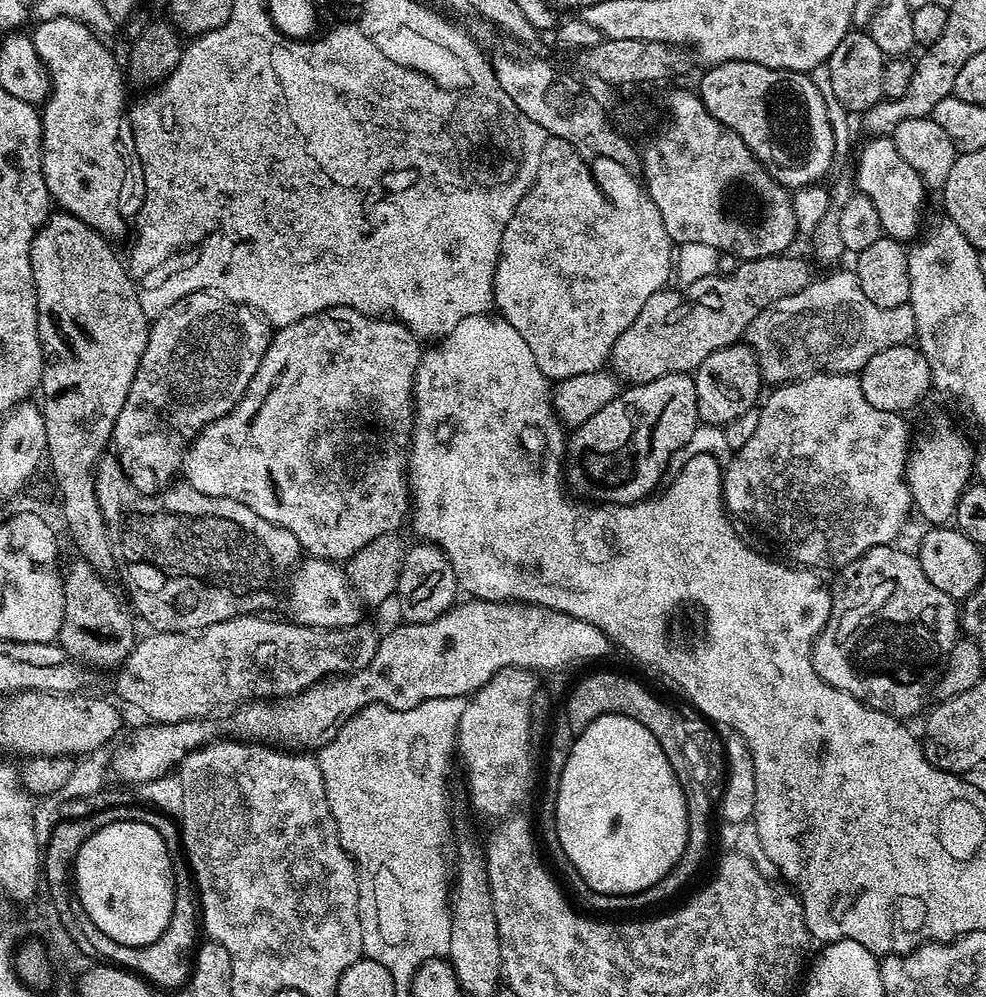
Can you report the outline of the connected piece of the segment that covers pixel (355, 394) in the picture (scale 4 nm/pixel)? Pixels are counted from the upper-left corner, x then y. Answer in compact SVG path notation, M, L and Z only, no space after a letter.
M327 308L324 312L318 314L310 314L306 318L302 318L298 322L294 322L285 328L276 328L271 333L268 349L262 358L260 365L254 370L254 378L250 378L250 382L246 386L244 396L234 407L228 411L227 416L218 418L213 424L206 425L205 428L199 429L196 441L191 441L190 447L182 456L182 474L183 477L190 480L190 485L195 489L204 492L207 496L217 496L218 498L230 498L234 502L242 502L242 506L250 506L250 510L254 510L254 514L258 514L262 518L266 518L266 522L274 522L278 526L282 526L286 530L290 530L290 534L294 534L294 538L298 538L301 549L309 557L317 560L331 560L333 562L347 562L351 556L358 550L362 550L362 546L366 546L366 542L374 542L374 538L378 538L387 532L396 532L400 527L405 527L406 521L410 516L410 489L408 487L408 450L410 444L409 433L414 428L414 389L416 386L416 371L420 365L420 357L422 355L421 341L416 333L400 323L395 318L381 318L380 316L366 316L364 313L354 310L353 308Z

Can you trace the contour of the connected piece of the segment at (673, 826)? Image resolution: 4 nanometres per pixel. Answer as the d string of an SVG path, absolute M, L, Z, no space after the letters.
M606 714L602 718L594 718L590 726L583 728L581 732L573 739L572 747L568 751L565 768L561 772L560 781L558 782L556 792L556 830L558 842L566 854L566 858L578 870L578 874L595 892L607 892L609 894L631 894L641 892L654 882L658 882L664 877L671 868L676 867L677 862L682 858L686 850L688 841L688 805L689 797L684 797L685 785L680 782L674 782L674 764L667 754L662 750L658 738L629 716L619 716L618 714Z

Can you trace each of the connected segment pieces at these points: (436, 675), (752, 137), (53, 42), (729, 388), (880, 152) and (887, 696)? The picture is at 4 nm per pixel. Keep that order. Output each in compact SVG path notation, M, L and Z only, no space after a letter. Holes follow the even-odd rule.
M475 598L465 599L463 602L457 602L448 609L444 615L434 618L425 624L410 624L407 622L401 623L401 628L393 630L389 636L381 635L376 645L376 653L374 658L369 662L365 668L360 668L354 673L351 673L347 678L325 678L312 684L306 690L302 690L297 696L286 696L277 698L275 700L253 700L247 704L241 704L231 713L232 716L228 720L228 728L233 737L251 740L253 742L267 742L272 746L279 746L285 750L316 750L328 743L333 736L336 735L336 729L344 723L348 717L355 712L361 712L366 706L371 704L385 704L388 708L394 710L410 710L414 706L418 706L427 700L434 698L454 698L459 696L461 698L471 697L473 692L476 692L490 679L494 674L501 672L503 668L526 668L529 670L537 670L536 668L544 668L543 670L560 670L565 666L564 664L576 664L579 660L600 660L608 651L613 651L614 645L608 639L606 633L598 630L598 626L594 626L590 622L582 622L582 618L574 618L570 614L562 614L558 610L550 610L549 608L540 608L537 604L518 604L515 602L505 602L503 600L477 600Z
M726 62L725 64L713 64L707 69L708 72L700 80L700 88L698 87L698 95L700 100L706 106L706 110L714 118L718 118L718 122L722 122L730 130L734 130L734 134L738 134L738 138L742 138L742 142L746 142L748 147L757 158L760 159L760 165L776 179L783 188L789 190L799 190L808 185L819 185L824 179L832 166L832 159L836 156L838 145L832 134L830 120L826 114L826 96L825 93L818 90L816 80L811 75L802 72L787 72L786 70L778 70L770 66L758 66L758 62Z
M54 16L50 20L40 20L36 29L31 29L32 45L38 54L40 61L46 66L48 77L52 79L52 92L42 105L40 112L40 125L42 126L42 170L44 171L44 181L48 187L48 195L54 201L57 209L69 212L74 218L86 222L96 232L101 232L106 238L120 236L124 232L124 216L120 213L120 191L124 188L124 156L120 153L120 119L125 119L126 104L124 108L124 84L122 79L122 68L116 65L116 60L112 57L112 52L87 28L84 24L79 24L76 16Z
M744 342L731 344L722 350L714 350L714 354L710 354L710 358L706 358L706 362L702 362L702 366L696 368L694 379L698 414L703 423L723 426L734 422L738 414L746 414L746 410L757 407L761 399L762 377L758 358Z
M874 136L865 141L856 156L855 187L859 195L874 202L874 210L878 210L878 218L882 218L884 235L901 242L915 241L921 235L922 225L925 223L926 189L922 178L914 174L914 169L902 159L902 154L898 154L894 142L889 137ZM920 223L922 223L921 228Z
M887 544L878 546L874 550L862 554L857 560L835 573L836 581L831 581L830 584L832 594L831 630L821 632L816 637L816 641L812 643L812 665L818 674L818 678L822 678L826 684L858 698L864 704L877 708L887 716L909 718L908 716L916 716L920 711L922 711L921 713L925 711L924 699L927 698L928 692L930 696L930 693L935 689L950 650L956 645L958 639L958 604L957 601L951 600L946 594L942 594L942 590L938 590L938 586L934 586L934 582L930 582L930 578L926 578L926 574L922 574L922 566L913 553L911 556L910 553L903 552L902 549L896 547Z

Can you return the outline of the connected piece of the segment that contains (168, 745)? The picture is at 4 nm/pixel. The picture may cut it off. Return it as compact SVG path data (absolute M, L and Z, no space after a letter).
M205 718L202 720L183 720L177 724L159 724L157 722L145 723L145 728L140 728L116 753L110 756L111 771L116 771L117 781L123 782L128 786L139 786L150 782L158 776L167 776L177 766L179 766L189 752L193 752L196 748L203 748L206 744L211 744L217 739L215 719Z

